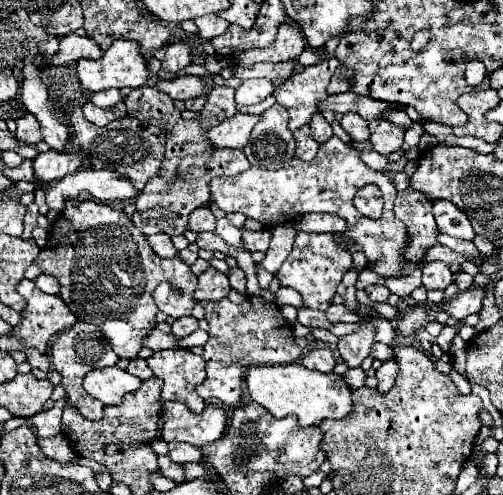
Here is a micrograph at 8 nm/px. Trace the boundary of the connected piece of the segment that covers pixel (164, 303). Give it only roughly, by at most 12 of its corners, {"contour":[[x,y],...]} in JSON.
{"contour":[[167,282],[153,290],[157,308],[171,318],[191,316],[193,296],[175,294]]}

